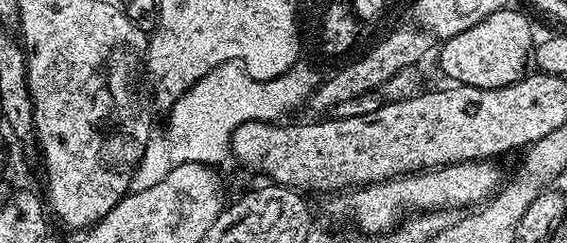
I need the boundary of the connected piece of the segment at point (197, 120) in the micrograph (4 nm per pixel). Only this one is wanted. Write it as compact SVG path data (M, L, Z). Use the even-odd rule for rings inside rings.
M301 59L282 75L260 81L251 77L244 66L227 61L209 71L198 83L191 85L174 102L168 112L168 126L161 137L153 136L144 146L140 166L132 176L131 192L147 191L154 183L162 183L170 171L186 163L219 166L219 161L229 160L232 136L242 123L267 121L276 123L287 109L296 109L309 100L311 93L320 85L322 75L317 69Z

